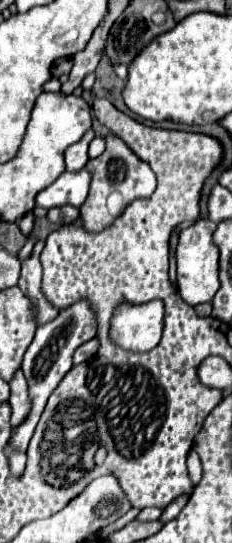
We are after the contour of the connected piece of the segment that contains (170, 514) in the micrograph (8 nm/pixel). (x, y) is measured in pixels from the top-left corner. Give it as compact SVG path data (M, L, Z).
M184 496L174 498L174 500L164 508L164 512L162 512L162 516L160 516L160 522L170 522L176 514L180 514L182 508L184 508Z

